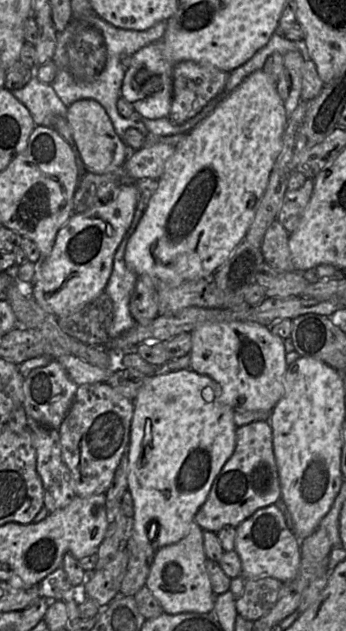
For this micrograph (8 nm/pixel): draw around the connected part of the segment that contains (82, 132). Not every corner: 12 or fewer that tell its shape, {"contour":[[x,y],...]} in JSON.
{"contour":[[83,99],[66,118],[88,172],[117,172],[130,152],[105,109]]}

